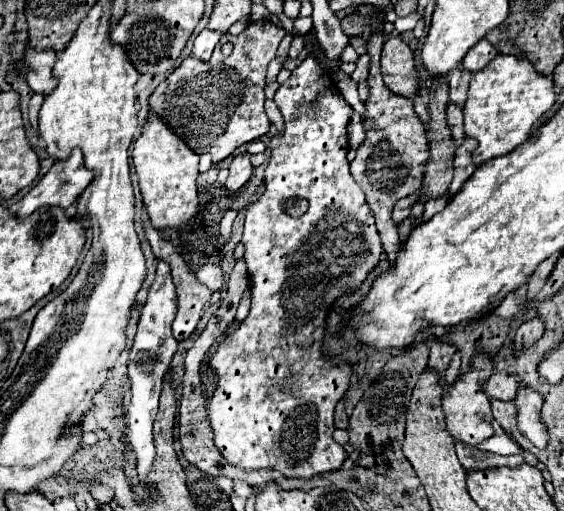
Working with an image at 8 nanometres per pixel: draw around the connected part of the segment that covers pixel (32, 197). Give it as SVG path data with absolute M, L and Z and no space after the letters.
M73 149L65 161L55 161L53 167L39 179L39 183L23 197L17 217L29 217L43 205L57 205L67 209L91 185L93 173L83 163L81 149Z

